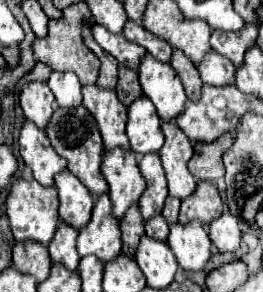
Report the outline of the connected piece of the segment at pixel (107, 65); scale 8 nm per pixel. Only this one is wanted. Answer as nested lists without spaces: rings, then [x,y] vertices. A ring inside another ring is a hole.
[[[84,16],[84,24],[82,24],[82,40],[100,58],[100,76],[96,80],[96,86],[100,86],[100,88],[112,88],[114,90],[116,82],[118,82],[118,62],[96,44],[96,40],[92,38],[92,32],[90,32],[86,16]]]

